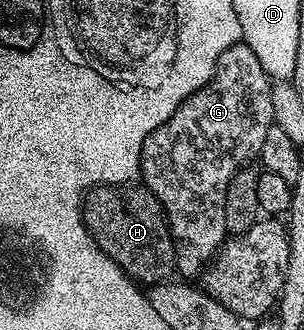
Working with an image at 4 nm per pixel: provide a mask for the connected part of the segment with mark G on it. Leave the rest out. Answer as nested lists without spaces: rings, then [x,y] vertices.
[[[236,42],[222,56],[218,56],[216,75],[198,92],[194,92],[182,105],[142,144],[140,173],[143,185],[162,204],[168,217],[172,243],[176,246],[176,270],[184,280],[203,275],[206,267],[220,253],[226,242],[226,192],[230,180],[244,166],[259,159],[262,140],[274,125],[271,106],[273,83],[258,64],[258,56],[243,42]]]

